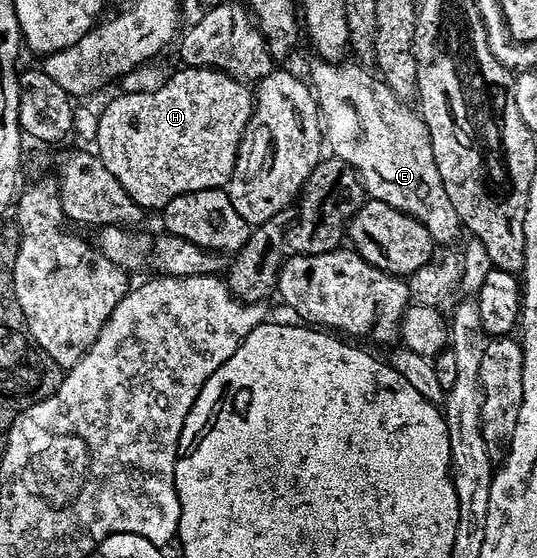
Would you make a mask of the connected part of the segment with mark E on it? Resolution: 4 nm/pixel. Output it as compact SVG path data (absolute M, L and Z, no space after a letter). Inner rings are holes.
M326 60L316 61L316 66L311 70L311 78L309 77L310 83L317 91L321 125L325 131L325 142L329 150L331 146L330 153L336 158L345 160L348 166L357 172L364 191L371 198L381 200L401 212L413 215L421 224L425 224L429 236L436 244L453 241L458 234L461 234L461 223L448 193L445 192L441 173L437 170L426 124L414 109L411 111L407 107L408 103L404 99L398 98L383 83L382 78L372 71L371 75L367 71L370 69L354 61L346 62L334 64Z

